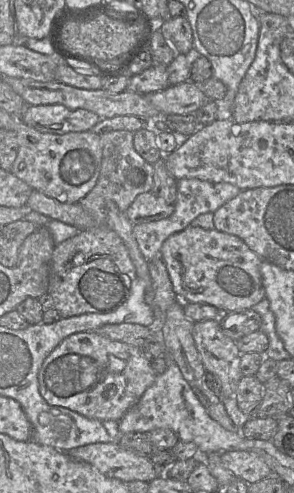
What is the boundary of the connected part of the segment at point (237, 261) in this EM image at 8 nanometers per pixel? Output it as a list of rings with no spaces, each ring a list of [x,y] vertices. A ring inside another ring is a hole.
[[[190,225],[164,241],[160,256],[172,288],[183,302],[205,303],[220,312],[229,312],[251,309],[265,298],[260,272],[262,258],[237,236]]]

